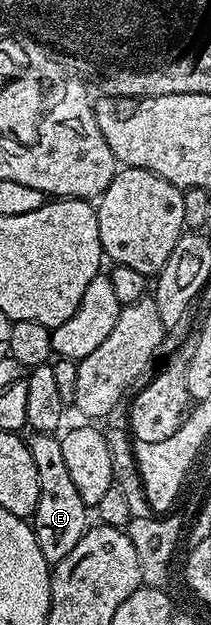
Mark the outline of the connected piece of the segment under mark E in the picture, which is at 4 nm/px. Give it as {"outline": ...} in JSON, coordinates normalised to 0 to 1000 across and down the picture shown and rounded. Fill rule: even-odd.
{"outline":[[[152,693],[137,701],[156,742],[175,742],[175,762],[194,768],[194,794],[156,824],[166,862],[227,902],[284,899],[365,872],[365,864],[422,845],[412,811],[365,789],[365,779],[327,763],[308,730],[289,725],[289,706],[256,693]],[[265,699],[265,701],[261,701]]]}

